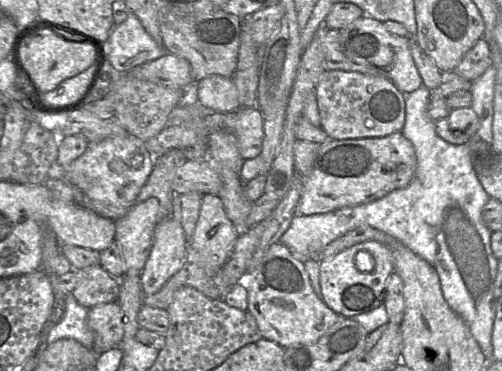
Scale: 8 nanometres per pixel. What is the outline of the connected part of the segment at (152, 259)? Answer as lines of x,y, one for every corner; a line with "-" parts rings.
171,216
162,220
154,230
153,244
140,273
144,296
156,293
185,263
187,237
182,226

